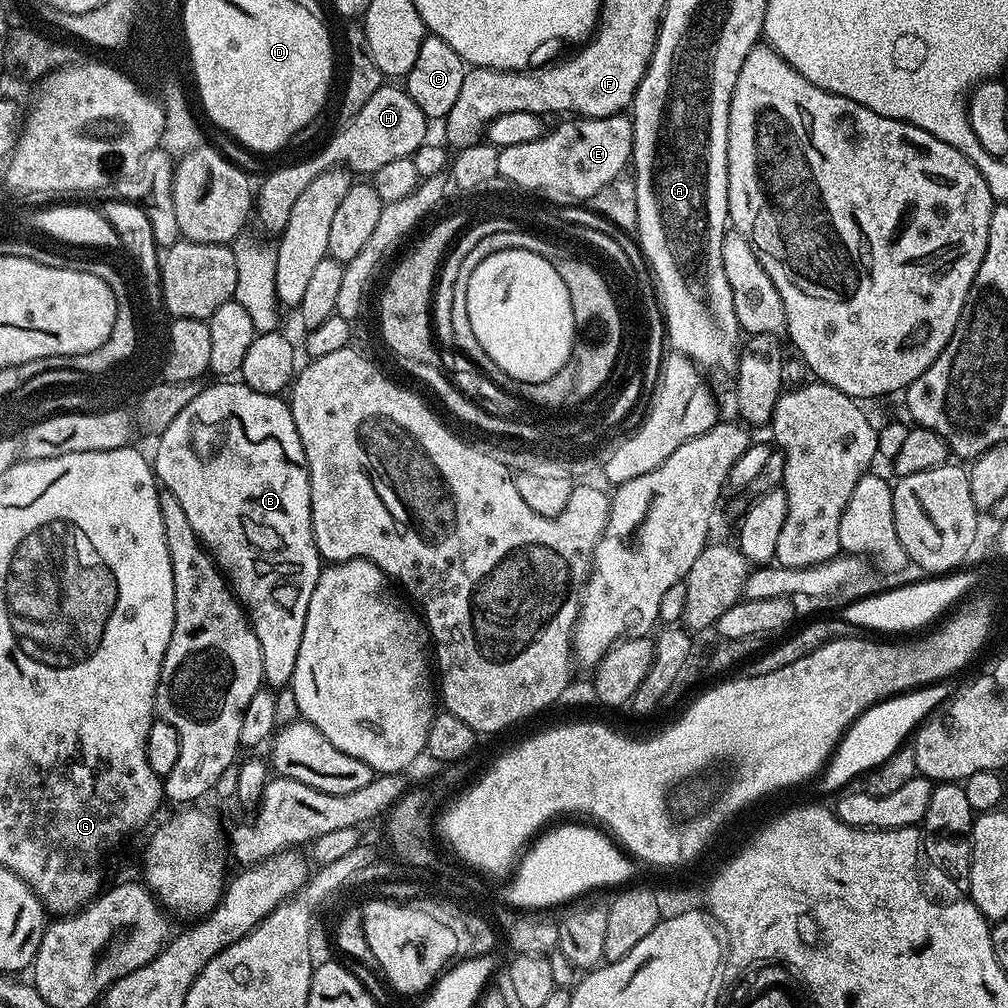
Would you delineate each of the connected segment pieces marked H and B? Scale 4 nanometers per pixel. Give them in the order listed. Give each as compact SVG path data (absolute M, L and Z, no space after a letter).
M385 83L374 95L347 121L348 125L325 146L321 152L313 154L309 160L300 160L297 164L288 164L277 172L272 172L261 184L254 196L254 216L260 219L268 228L273 228L276 234L283 232L290 218L290 210L294 210L294 202L318 174L328 172L337 166L343 166L349 173L365 172L371 174L382 170L386 162L394 162L394 158L406 158L422 147L429 139L428 117L418 110L414 98L405 92L403 87Z
M242 382L212 383L216 384L209 383L205 386L198 394L198 398L194 398L194 402L190 402L190 406L186 406L186 410L182 410L182 414L178 414L178 418L174 418L174 422L170 422L170 426L166 426L166 430L159 433L157 440L160 441L156 444L154 471L163 491L174 494L174 498L178 498L186 519L189 520L190 526L194 526L194 534L198 534L200 543L216 561L217 568L224 573L232 591L236 594L236 599L247 612L248 622L258 638L258 646L262 646L264 684L272 690L287 689L291 685L294 666L298 662L298 646L302 646L302 630L306 626L306 610L310 606L310 594L314 594L314 586L318 582L322 567L320 551L316 548L312 533L312 503L306 454L302 450L302 438L298 438L298 426L294 426L292 410L287 399L279 395L262 394Z

